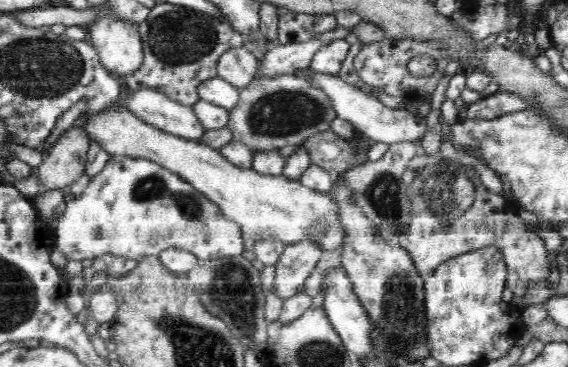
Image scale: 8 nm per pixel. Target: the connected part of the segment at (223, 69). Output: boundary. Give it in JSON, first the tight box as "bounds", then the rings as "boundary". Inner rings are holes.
{"bounds":[218,46,257,89],"boundary":[[[244,46],[230,47],[219,56],[218,77],[242,89],[255,79],[257,59]]]}

